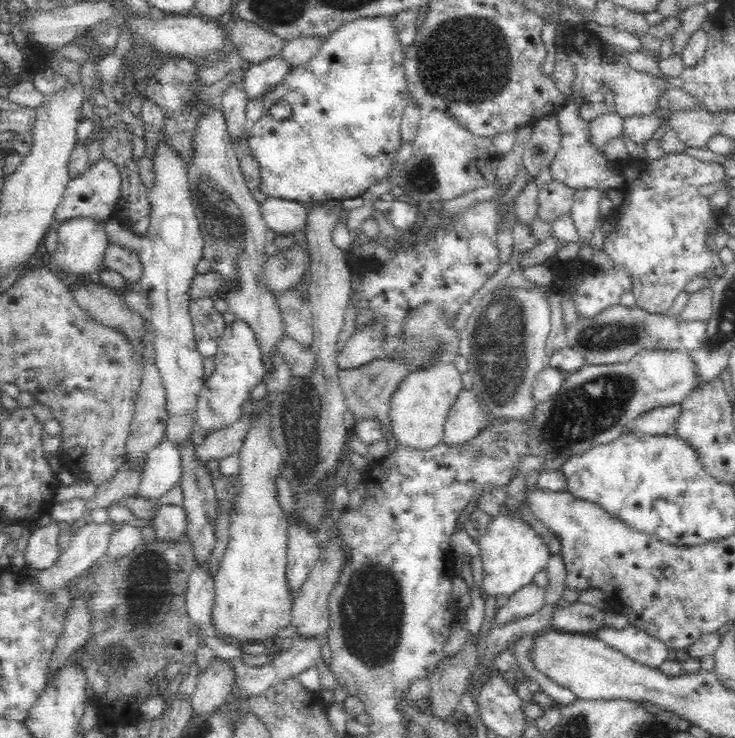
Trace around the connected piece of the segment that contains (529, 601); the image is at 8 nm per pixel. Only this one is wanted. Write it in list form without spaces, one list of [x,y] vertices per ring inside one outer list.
[[[532,581],[509,596],[509,602],[495,610],[494,624],[526,618],[546,605],[546,589]]]

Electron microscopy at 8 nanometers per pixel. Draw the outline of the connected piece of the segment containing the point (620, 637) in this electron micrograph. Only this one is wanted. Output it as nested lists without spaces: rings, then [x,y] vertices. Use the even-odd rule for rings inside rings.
[[[632,625],[622,629],[602,626],[593,631],[593,637],[621,652],[627,658],[658,669],[667,660],[668,648],[659,640]]]

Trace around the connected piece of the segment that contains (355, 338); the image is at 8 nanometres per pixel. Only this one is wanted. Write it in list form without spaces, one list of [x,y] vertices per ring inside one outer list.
[[[370,322],[365,328],[358,328],[352,333],[336,357],[339,370],[358,368],[371,360],[385,358],[381,351],[383,330],[382,325]]]

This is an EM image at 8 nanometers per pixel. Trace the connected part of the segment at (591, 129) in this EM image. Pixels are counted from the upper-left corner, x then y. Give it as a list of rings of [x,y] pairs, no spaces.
[[[614,109],[610,112],[597,116],[587,124],[588,142],[600,154],[604,154],[604,146],[609,140],[623,134],[623,117]]]

